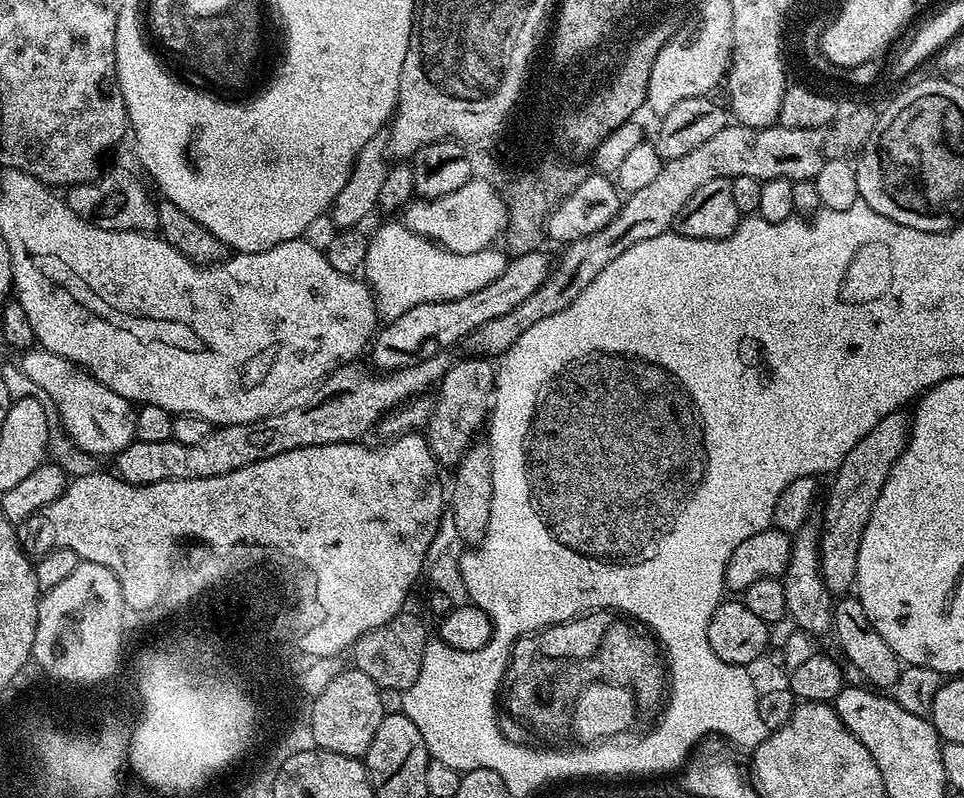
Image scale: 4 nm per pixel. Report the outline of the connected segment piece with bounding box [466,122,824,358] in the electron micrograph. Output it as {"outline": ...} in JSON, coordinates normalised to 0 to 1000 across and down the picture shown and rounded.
{"outline":[[[757,153],[741,173],[728,178],[720,188],[707,193],[707,198],[690,201],[685,207],[683,219],[666,238],[650,242],[644,254],[641,268],[620,293],[612,293],[608,298],[600,298],[593,306],[584,307],[581,327],[576,327],[566,353],[550,368],[541,378],[541,383],[533,383],[529,393],[521,398],[512,398],[491,414],[484,422],[483,432],[487,442],[503,449],[518,449],[554,409],[554,404],[562,404],[562,398],[571,398],[571,393],[579,393],[587,388],[637,328],[644,318],[649,318],[654,308],[662,308],[662,303],[670,303],[670,298],[683,298],[694,289],[701,279],[703,263],[716,253],[720,238],[728,238],[732,228],[742,226],[760,226],[761,223],[782,223],[786,227],[802,226],[845,226],[849,213],[853,213],[855,201],[852,194],[855,165],[849,160],[816,160],[814,155],[804,154],[797,160],[779,160],[765,153]]]}

